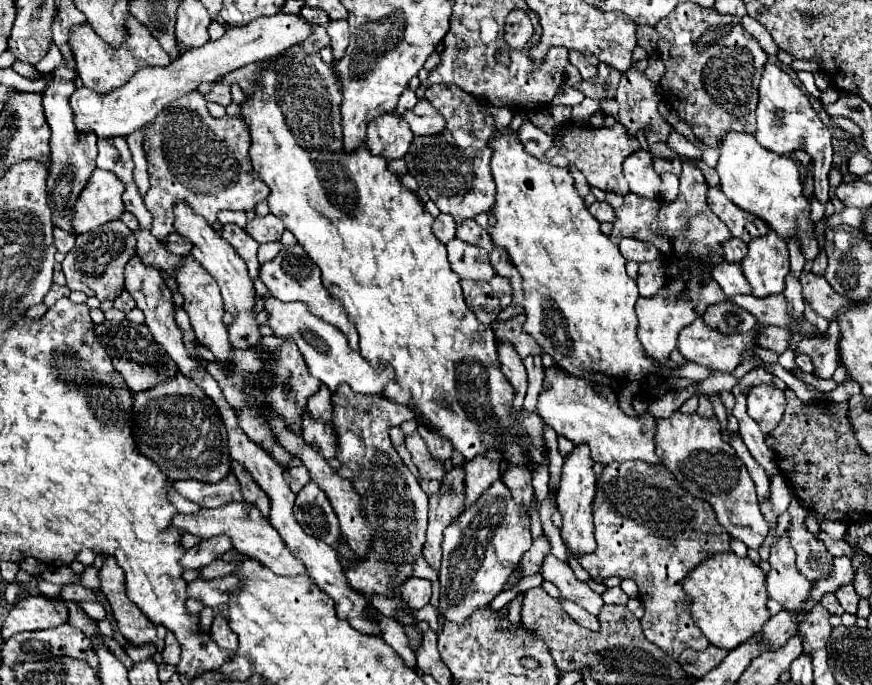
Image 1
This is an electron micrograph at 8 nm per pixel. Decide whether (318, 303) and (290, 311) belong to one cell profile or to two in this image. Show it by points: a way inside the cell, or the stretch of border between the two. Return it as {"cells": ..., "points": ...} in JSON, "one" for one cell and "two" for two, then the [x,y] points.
{"cells":"two","points":[[270,295],[284,302],[305,302],[312,311],[312,314],[323,318],[332,326],[339,328],[348,339],[350,348],[359,351]]}

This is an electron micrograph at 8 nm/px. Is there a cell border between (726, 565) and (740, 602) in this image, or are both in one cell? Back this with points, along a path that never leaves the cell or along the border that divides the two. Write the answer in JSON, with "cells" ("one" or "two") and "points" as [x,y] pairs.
{"cells":"one","points":[[737,584]]}

